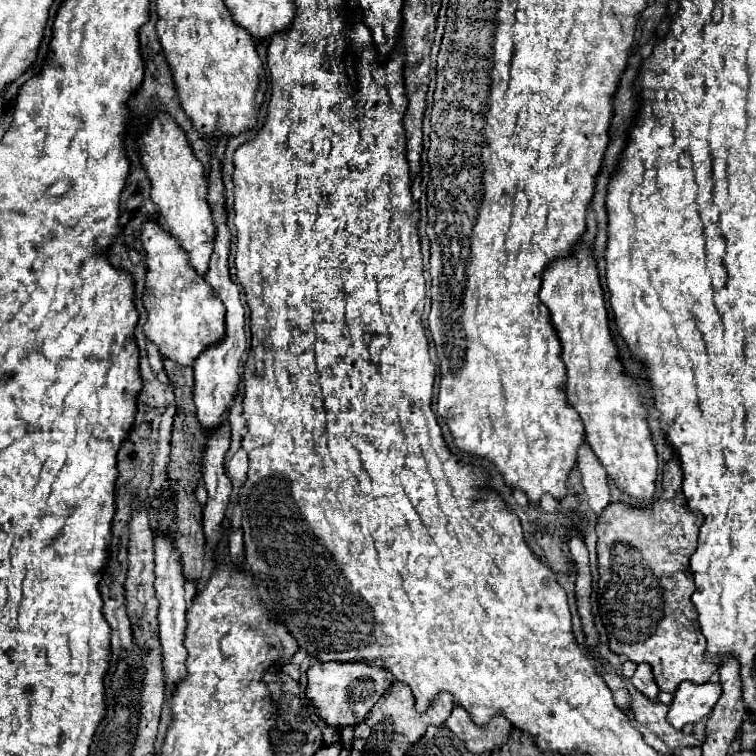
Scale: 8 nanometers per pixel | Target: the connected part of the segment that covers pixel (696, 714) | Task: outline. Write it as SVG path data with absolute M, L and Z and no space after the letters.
M682 683L674 693L674 701L668 711L668 723L674 729L682 729L686 723L696 723L706 717L718 697L722 695L720 683Z

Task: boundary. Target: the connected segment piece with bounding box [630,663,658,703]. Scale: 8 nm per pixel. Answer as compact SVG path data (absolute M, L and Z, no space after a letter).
M640 663L636 673L632 675L632 685L642 691L650 701L658 701L658 685L654 681L654 675L652 675L652 667L648 663Z

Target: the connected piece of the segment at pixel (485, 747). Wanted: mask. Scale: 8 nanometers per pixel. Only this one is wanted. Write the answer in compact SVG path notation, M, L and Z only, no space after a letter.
M462 705L452 709L446 725L464 741L466 749L472 753L490 753L494 747L508 741L508 733L512 729L512 723L504 715L496 715L486 727L478 727Z

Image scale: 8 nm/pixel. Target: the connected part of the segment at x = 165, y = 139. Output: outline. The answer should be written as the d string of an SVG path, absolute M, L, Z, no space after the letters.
M158 113L146 133L138 139L138 149L142 165L152 181L152 201L160 209L160 221L166 231L182 245L190 257L190 265L198 275L206 275L208 261L212 255L216 227L212 221L212 211L206 201L208 179L204 175L202 163L194 157L186 135L166 113Z

